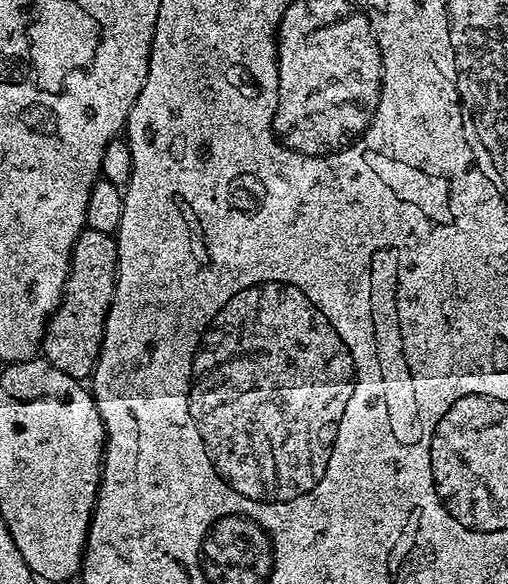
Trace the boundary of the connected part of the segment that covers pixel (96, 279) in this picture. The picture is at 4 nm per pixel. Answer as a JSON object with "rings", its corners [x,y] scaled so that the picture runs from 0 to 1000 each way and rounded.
{"rings":[[[167,389],[146,414],[118,522],[87,562],[83,610],[98,620],[98,627],[106,627],[106,634],[122,634],[122,640],[138,640],[138,647],[159,654],[179,646],[197,611],[197,587],[224,510],[230,462],[232,421],[226,402],[201,401],[195,394]]]}

